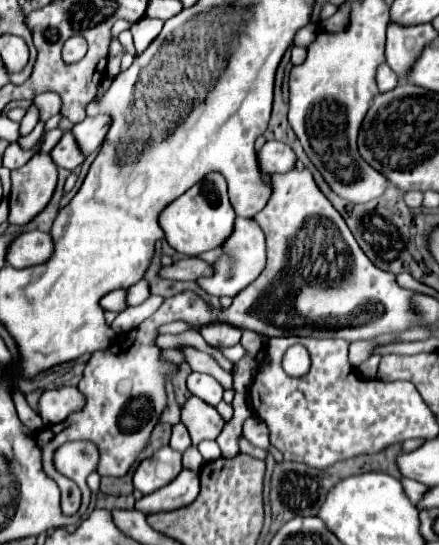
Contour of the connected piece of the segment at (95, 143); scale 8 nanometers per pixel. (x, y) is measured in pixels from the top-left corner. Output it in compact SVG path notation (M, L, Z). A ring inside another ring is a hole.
M98 115L98 117L86 117L84 121L72 127L72 135L84 155L90 155L102 145L108 131L108 123L110 119L106 115Z

